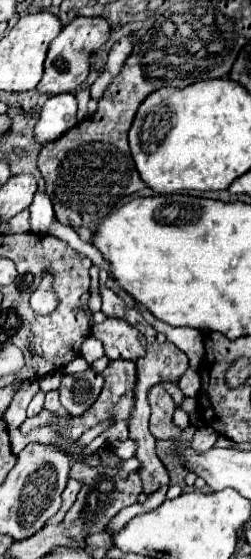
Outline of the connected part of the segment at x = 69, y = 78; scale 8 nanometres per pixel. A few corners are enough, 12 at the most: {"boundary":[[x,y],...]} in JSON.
{"boundary":[[76,17],[48,47],[36,91],[76,91],[106,43],[100,17]]}

